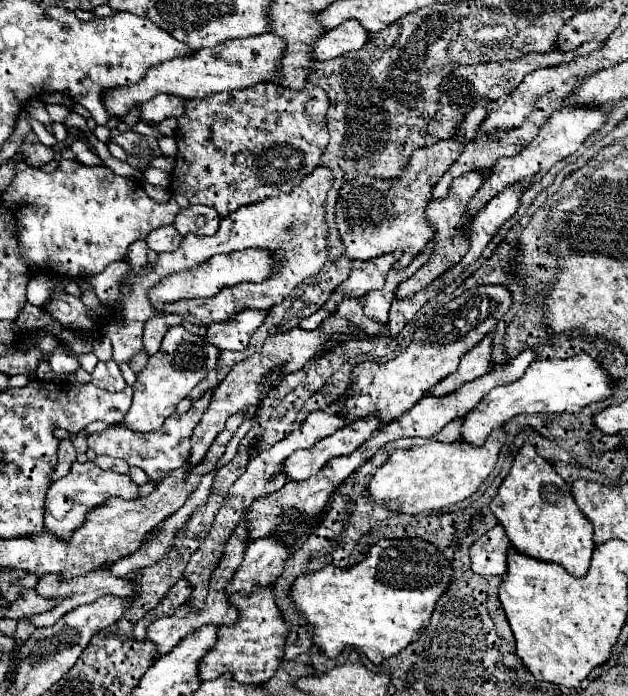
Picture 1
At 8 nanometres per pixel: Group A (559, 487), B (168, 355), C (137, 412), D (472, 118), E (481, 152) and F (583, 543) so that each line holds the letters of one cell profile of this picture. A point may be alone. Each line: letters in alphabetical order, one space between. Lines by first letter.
A F
B C
D
E

